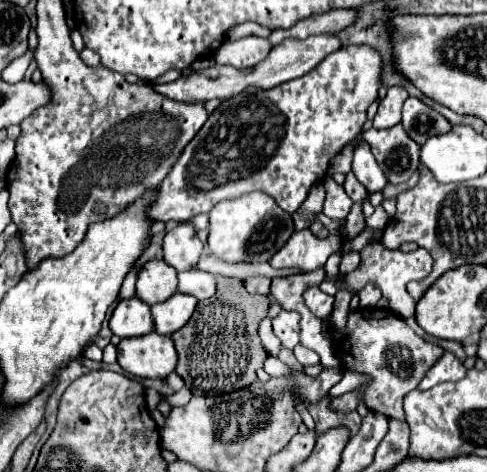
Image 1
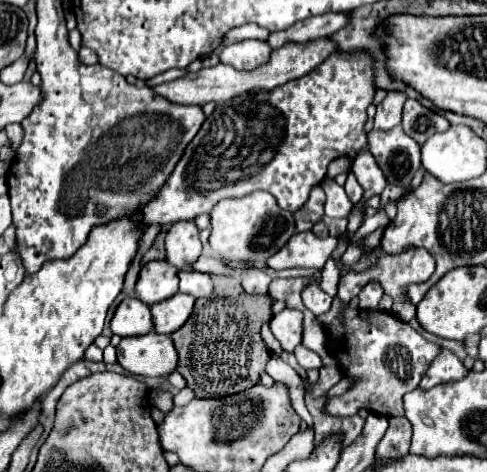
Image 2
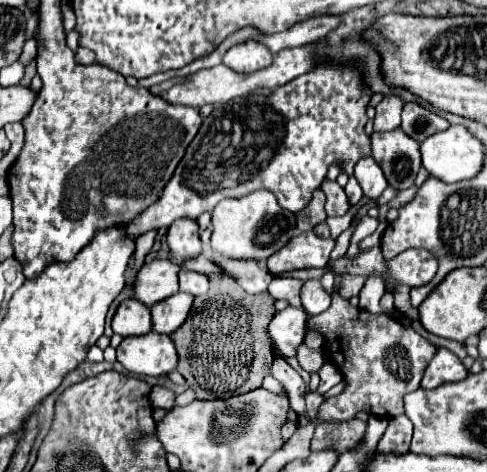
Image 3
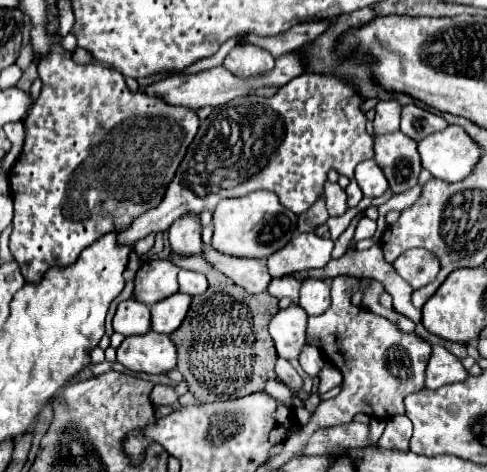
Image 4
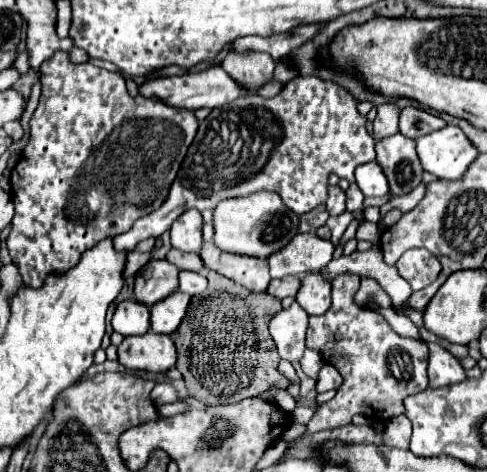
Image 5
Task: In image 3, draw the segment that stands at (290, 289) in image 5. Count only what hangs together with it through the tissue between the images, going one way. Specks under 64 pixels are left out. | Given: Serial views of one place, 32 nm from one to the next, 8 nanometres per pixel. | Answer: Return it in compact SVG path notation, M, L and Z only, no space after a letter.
M274 278L268 286L268 292L272 298L280 300L280 298L286 298L290 302L290 306L302 306L300 304L300 288L302 288L302 280L296 280L296 278Z

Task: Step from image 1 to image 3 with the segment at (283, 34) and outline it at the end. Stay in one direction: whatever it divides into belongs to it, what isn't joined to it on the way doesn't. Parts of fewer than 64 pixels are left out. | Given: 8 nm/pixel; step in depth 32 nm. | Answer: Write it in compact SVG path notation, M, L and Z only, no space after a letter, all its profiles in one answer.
M316 16L312 20L304 20L300 24L294 24L292 28L288 28L288 32L278 32L272 36L258 36L254 40L260 40L260 44L268 44L268 50L272 54L276 54L284 48L312 44L312 42L324 38L338 24L340 24L340 16Z

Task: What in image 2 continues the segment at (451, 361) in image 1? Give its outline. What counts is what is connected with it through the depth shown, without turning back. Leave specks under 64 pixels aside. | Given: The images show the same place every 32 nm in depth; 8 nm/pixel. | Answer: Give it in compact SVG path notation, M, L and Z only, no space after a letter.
M442 350L436 360L432 360L428 372L424 374L420 388L428 390L434 388L442 382L456 382L460 378L464 378L468 374L468 370L464 368L464 364L458 360L458 356L454 356L450 350Z

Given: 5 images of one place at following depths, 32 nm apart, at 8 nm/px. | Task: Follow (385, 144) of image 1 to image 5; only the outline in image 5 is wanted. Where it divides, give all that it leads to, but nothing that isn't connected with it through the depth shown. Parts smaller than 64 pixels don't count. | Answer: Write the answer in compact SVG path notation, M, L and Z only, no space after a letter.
M402 134L390 136L376 144L376 154L376 162L382 166L394 196L408 194L422 182L424 170L416 156L414 140Z

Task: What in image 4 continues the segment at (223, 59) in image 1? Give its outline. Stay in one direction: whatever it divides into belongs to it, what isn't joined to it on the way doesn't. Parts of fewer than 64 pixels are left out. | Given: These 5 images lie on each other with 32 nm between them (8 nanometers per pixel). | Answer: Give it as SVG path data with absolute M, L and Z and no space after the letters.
M234 46L224 60L224 68L238 78L262 76L272 70L272 54L258 46Z

